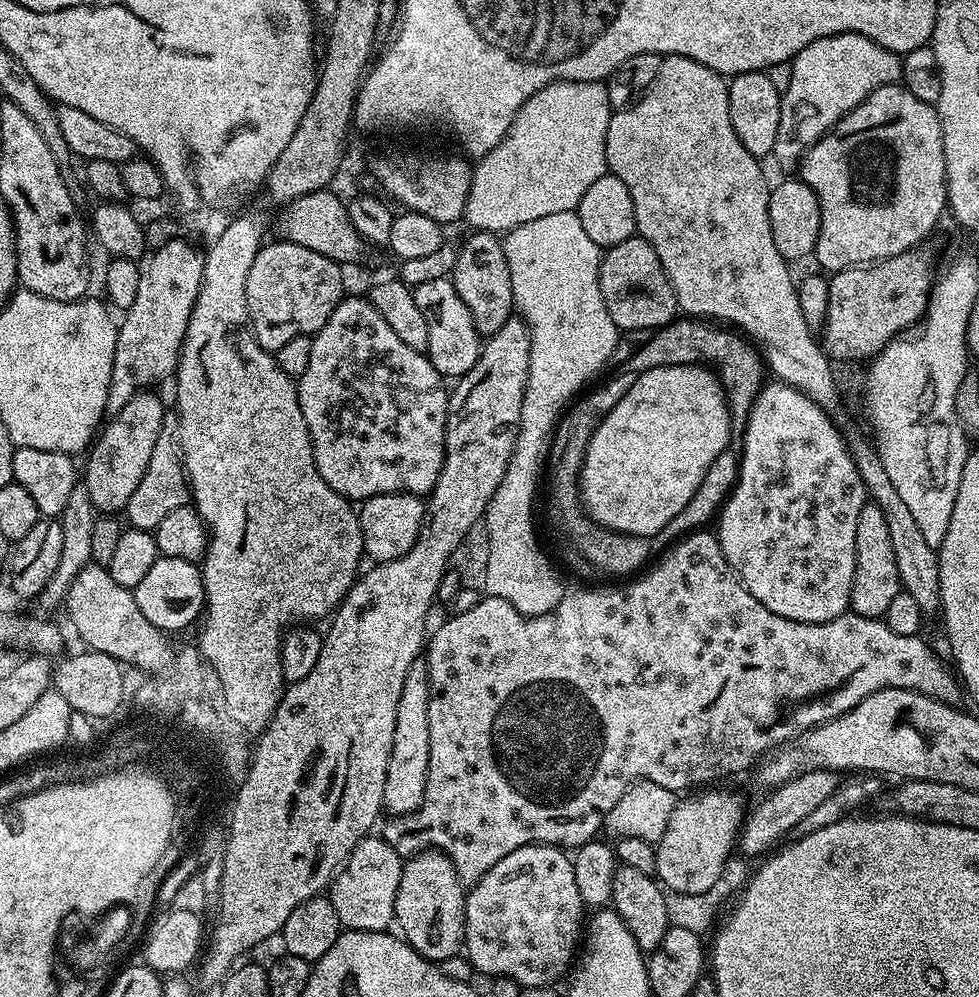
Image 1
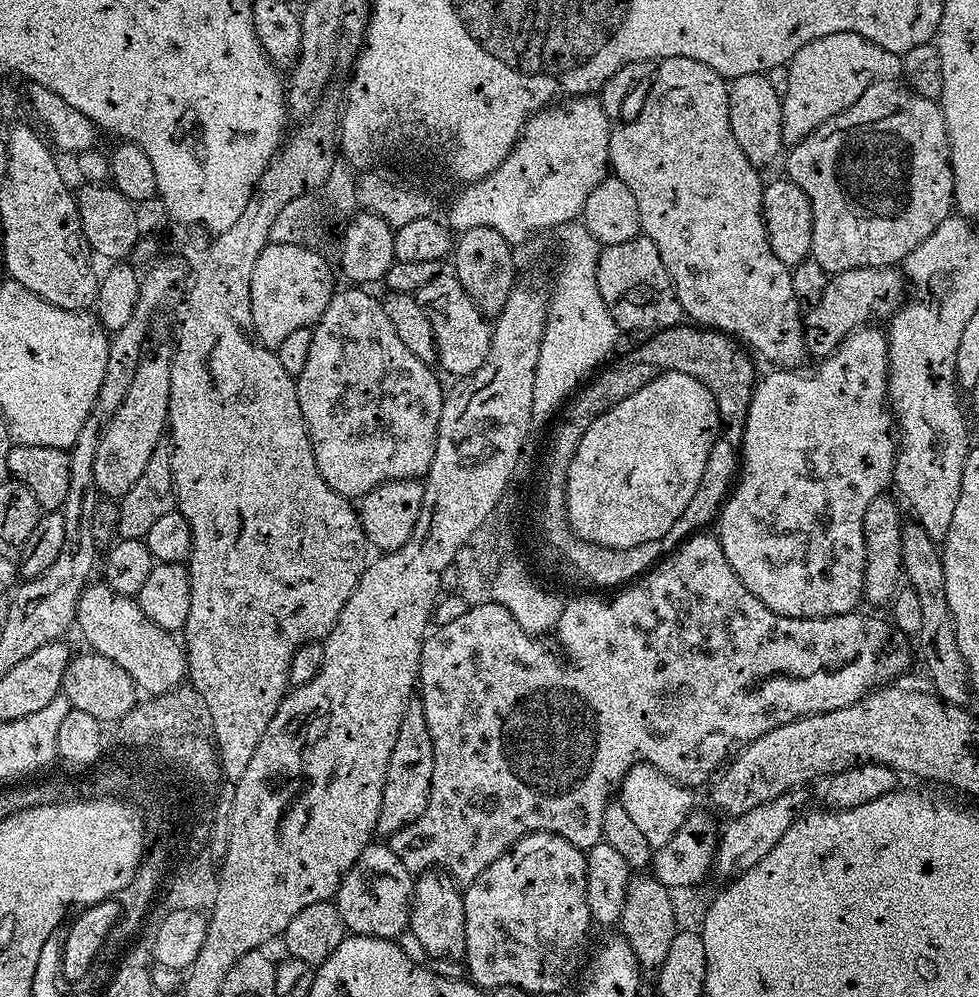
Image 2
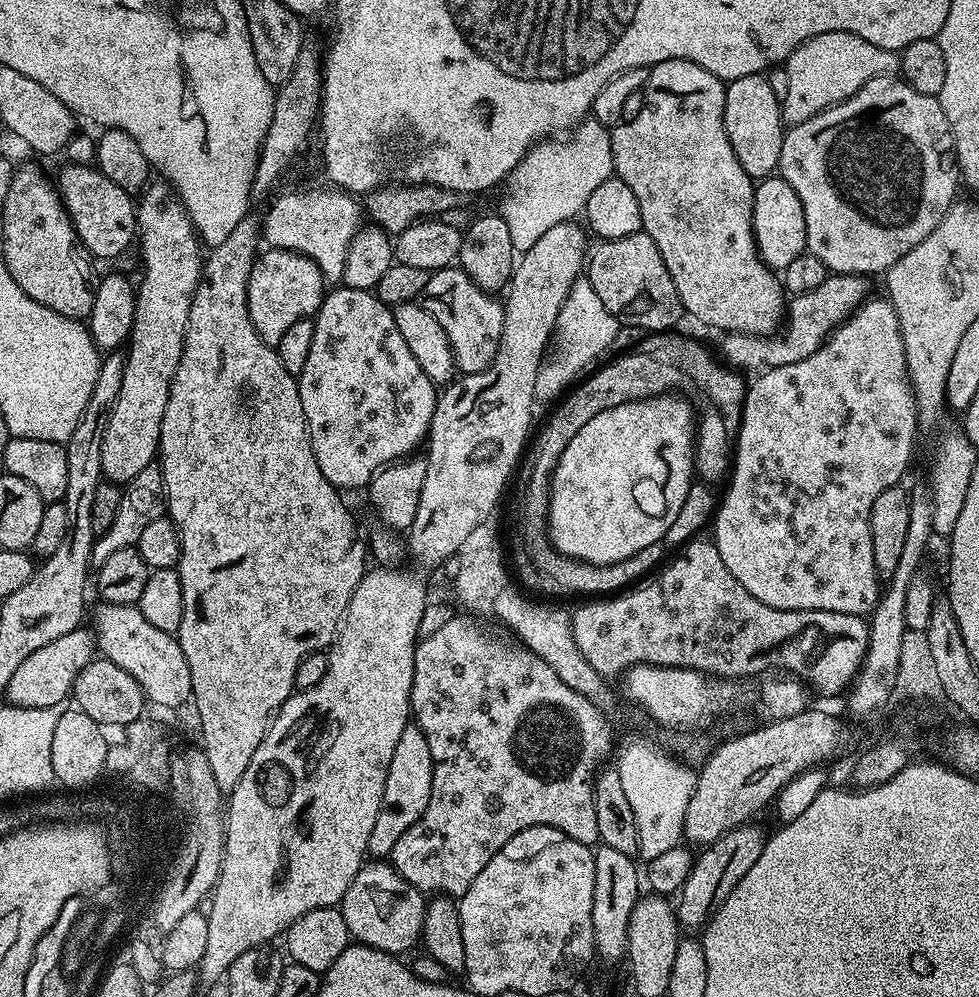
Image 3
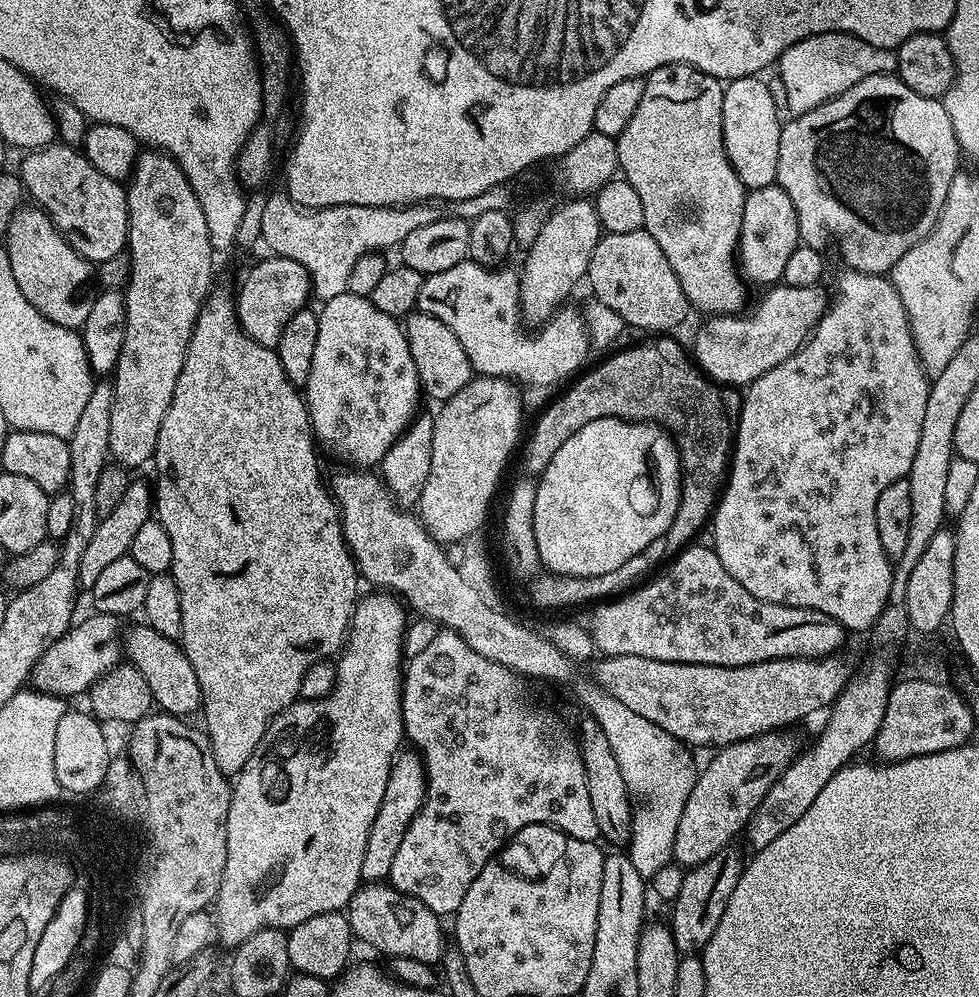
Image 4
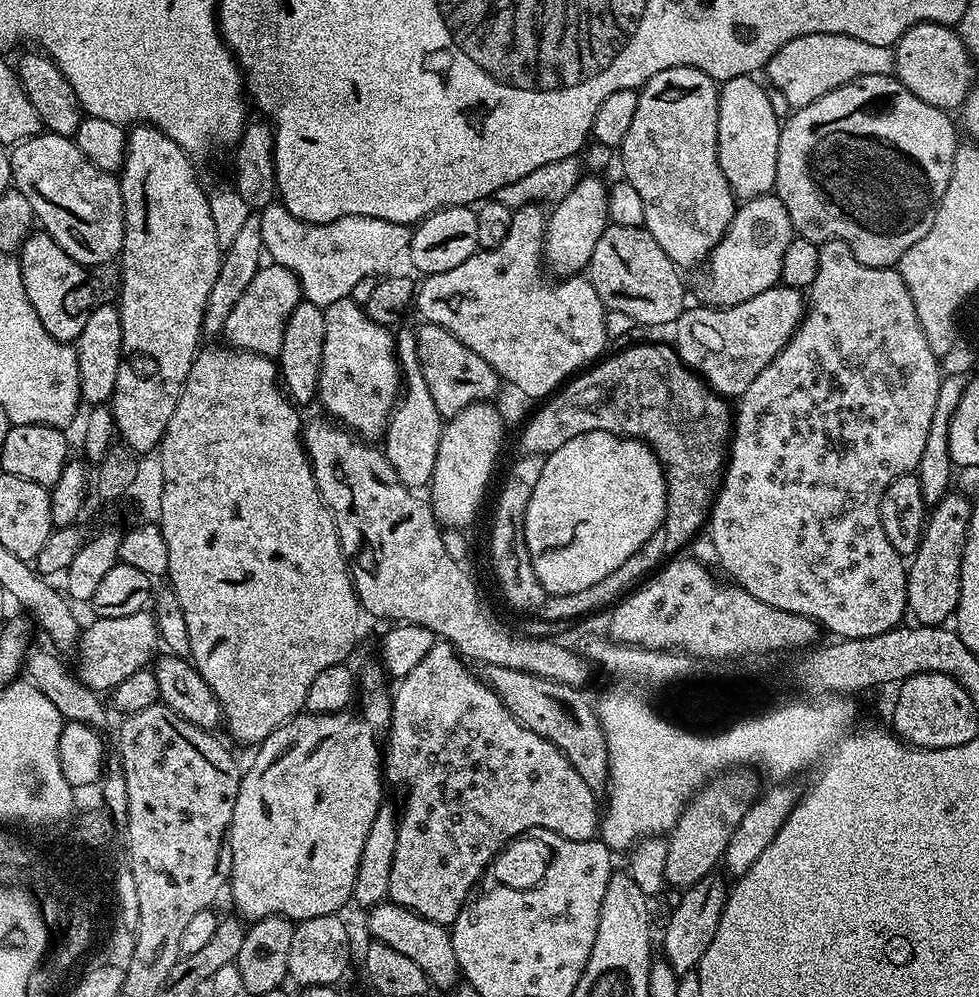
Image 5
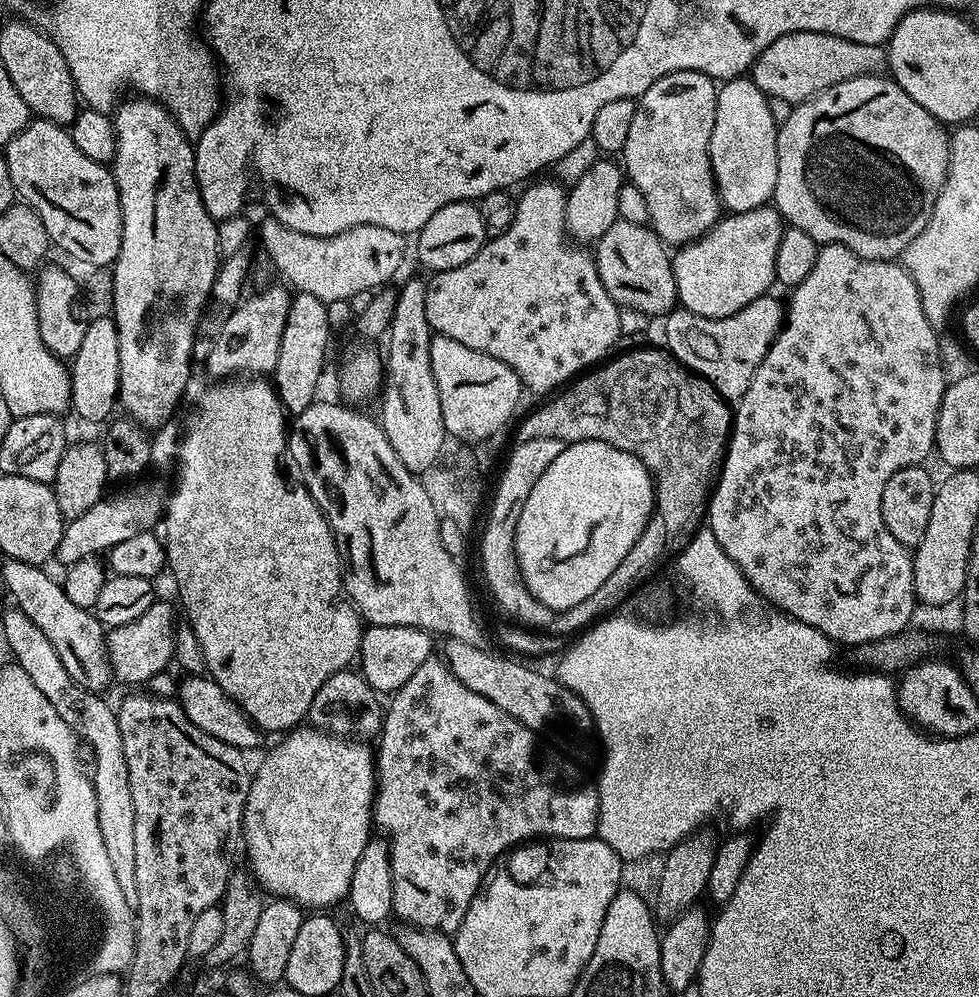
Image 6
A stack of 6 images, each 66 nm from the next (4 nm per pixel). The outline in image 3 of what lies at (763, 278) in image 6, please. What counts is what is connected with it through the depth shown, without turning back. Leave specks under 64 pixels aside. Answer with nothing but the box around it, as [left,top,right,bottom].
[752,174,808,270]

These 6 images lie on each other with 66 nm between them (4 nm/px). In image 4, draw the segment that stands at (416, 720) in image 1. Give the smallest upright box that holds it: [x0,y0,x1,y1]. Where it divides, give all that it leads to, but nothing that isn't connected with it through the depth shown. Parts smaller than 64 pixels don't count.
[361,750,428,881]

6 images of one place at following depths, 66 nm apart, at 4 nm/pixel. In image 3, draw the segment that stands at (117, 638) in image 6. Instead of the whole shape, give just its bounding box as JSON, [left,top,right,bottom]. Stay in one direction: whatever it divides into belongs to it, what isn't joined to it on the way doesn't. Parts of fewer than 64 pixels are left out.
[7,626,97,708]

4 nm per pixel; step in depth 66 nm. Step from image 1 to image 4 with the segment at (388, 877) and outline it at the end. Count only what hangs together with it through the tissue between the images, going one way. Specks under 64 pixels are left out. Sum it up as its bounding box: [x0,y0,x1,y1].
[346,882,446,966]

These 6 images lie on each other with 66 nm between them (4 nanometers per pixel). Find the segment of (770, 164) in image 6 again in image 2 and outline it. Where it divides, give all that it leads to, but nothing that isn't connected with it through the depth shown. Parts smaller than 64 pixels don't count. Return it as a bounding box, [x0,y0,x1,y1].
[728,74,786,169]

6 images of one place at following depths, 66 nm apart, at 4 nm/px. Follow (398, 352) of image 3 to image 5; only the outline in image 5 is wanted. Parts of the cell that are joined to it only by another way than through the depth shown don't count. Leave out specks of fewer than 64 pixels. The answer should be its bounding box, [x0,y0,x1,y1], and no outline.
[318,298,402,442]

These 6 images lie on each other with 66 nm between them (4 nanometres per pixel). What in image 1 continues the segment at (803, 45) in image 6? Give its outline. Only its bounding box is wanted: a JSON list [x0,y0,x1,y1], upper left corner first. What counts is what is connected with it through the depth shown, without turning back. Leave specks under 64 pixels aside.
[772,32,902,165]

